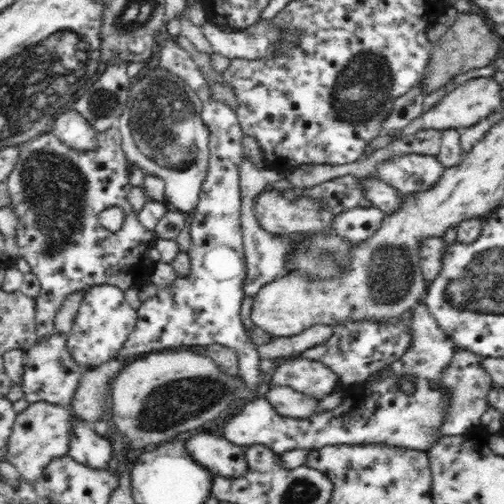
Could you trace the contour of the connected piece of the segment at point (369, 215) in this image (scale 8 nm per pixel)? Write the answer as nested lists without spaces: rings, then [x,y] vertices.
[[[374,206],[352,208],[336,215],[330,228],[325,229],[323,234],[336,234],[344,241],[356,244],[378,230],[384,214],[383,210]]]

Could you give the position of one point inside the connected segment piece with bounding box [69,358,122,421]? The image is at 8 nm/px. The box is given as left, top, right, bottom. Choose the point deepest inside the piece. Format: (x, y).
(91, 395)

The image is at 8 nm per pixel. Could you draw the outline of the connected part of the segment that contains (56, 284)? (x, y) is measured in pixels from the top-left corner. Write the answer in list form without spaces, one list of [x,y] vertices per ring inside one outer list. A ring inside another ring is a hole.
[[[120,132],[110,138],[110,146],[106,142],[94,151],[69,148],[52,133],[42,133],[30,142],[28,148],[20,150],[20,158],[5,184],[20,222],[17,243],[21,258],[28,262],[30,272],[40,281],[41,290],[35,298],[36,343],[53,334],[56,314],[69,294],[102,284],[113,285],[126,292],[138,289],[148,279],[156,263],[149,257],[156,234],[138,221],[137,210],[128,202],[128,193],[133,186],[128,166]],[[112,207],[118,207],[124,213],[124,224],[118,232],[106,230],[99,221],[100,212]]]

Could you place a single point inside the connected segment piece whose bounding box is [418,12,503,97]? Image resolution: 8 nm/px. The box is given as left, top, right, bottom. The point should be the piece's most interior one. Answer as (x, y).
(470, 44)

